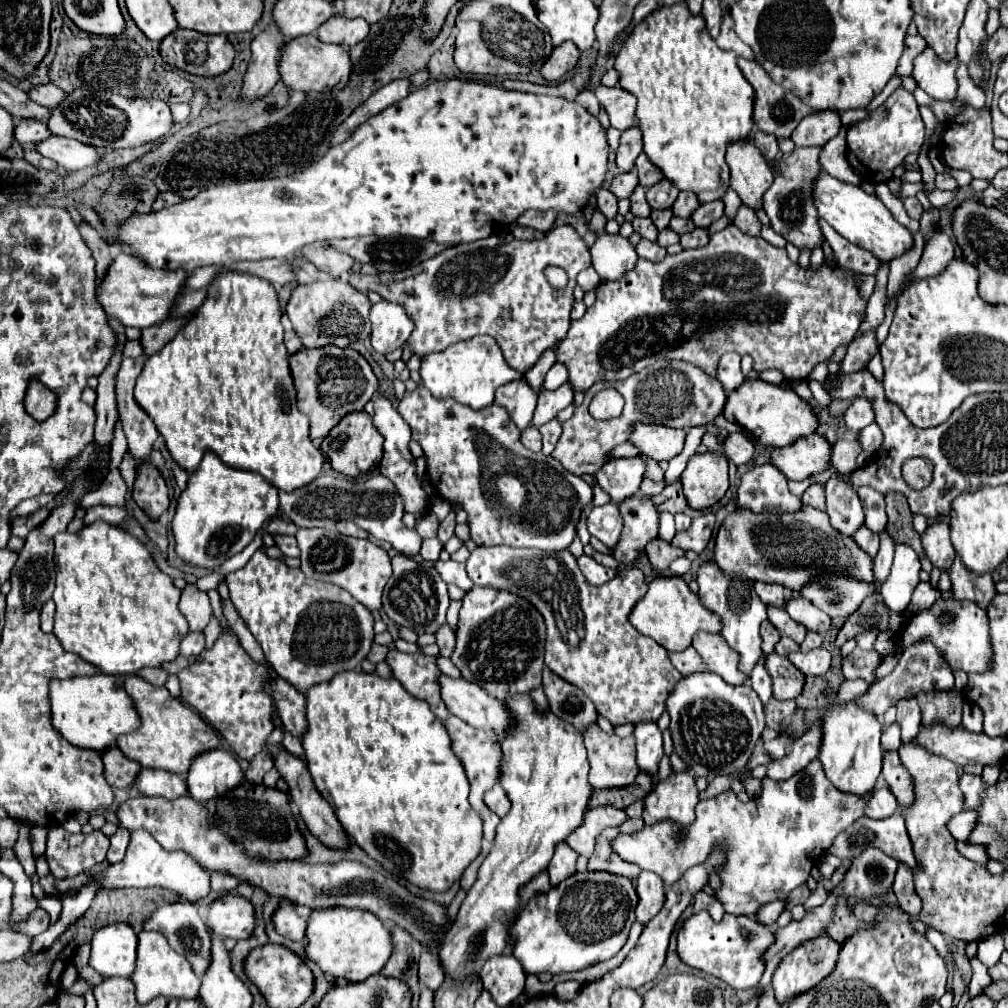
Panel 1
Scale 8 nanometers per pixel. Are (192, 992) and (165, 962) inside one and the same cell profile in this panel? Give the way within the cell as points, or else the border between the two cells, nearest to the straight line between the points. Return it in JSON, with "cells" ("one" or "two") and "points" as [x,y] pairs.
{"cells":"one","points":[[177,975]]}

